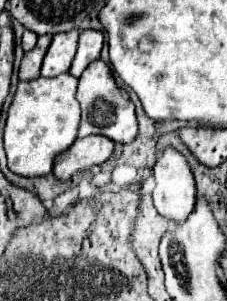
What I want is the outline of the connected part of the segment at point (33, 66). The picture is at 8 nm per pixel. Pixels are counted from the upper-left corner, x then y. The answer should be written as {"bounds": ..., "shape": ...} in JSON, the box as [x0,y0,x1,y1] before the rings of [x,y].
{"bounds":[20,35,52,81],"shape":[[[40,35],[38,37],[38,43],[32,51],[28,51],[22,59],[22,65],[20,65],[20,81],[32,81],[36,77],[40,77],[40,69],[42,69],[42,59],[48,51],[48,45],[50,45],[52,37],[50,35]]]}

